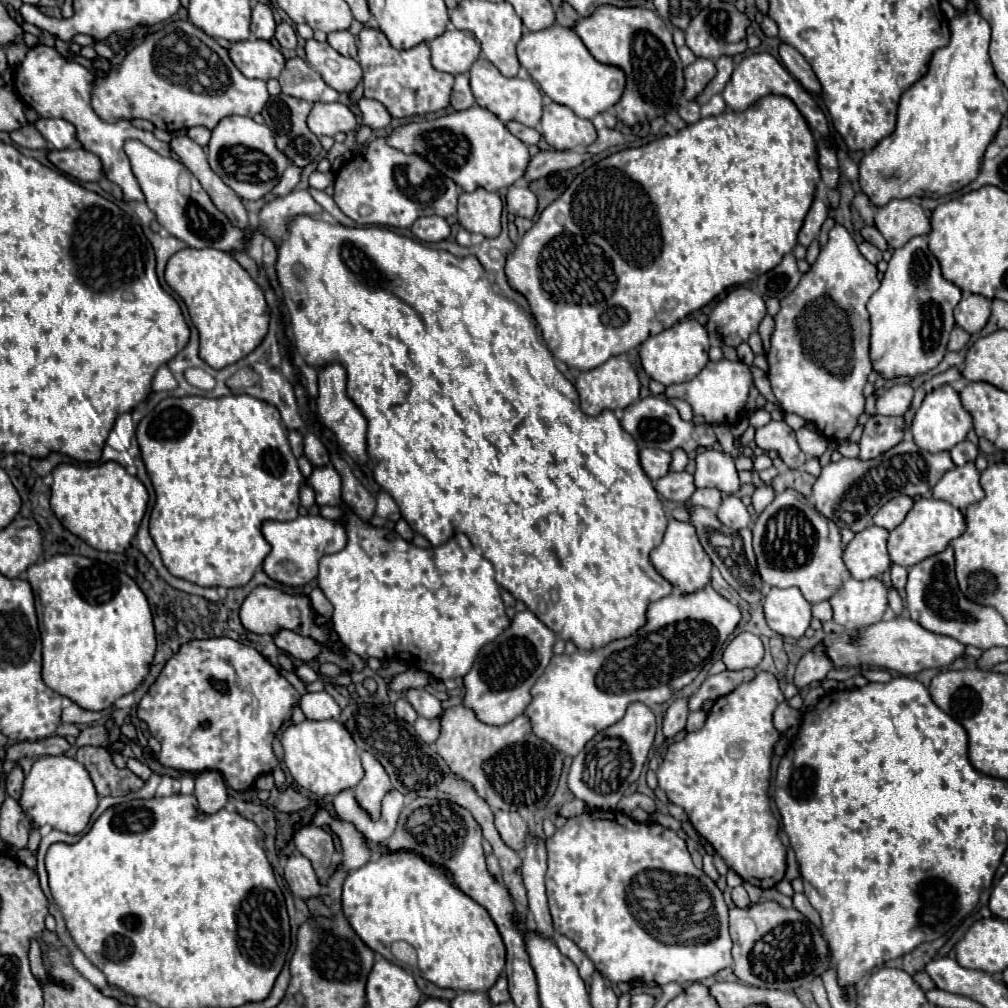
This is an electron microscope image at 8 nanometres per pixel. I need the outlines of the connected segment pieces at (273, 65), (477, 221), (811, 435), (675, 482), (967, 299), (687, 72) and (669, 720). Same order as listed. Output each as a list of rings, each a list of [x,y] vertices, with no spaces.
[[[256,38],[232,44],[230,56],[244,76],[258,80],[278,78],[286,64],[286,58],[278,48],[274,48],[266,40],[256,40]]]
[[[476,188],[474,192],[462,192],[458,198],[458,222],[468,232],[478,232],[486,238],[500,234],[502,200],[496,192]]]
[[[806,428],[796,430],[796,440],[798,440],[798,446],[802,448],[802,452],[808,458],[818,458],[828,448],[828,438],[826,436],[822,436],[820,432],[810,432]]]
[[[670,472],[654,482],[654,490],[666,500],[688,502],[696,486],[694,486],[694,478],[688,472]]]
[[[966,294],[954,308],[954,318],[968,334],[980,332],[990,318],[990,300],[980,294]]]
[[[696,58],[696,62],[684,68],[684,80],[686,80],[684,96],[688,100],[694,100],[714,76],[716,76],[714,62],[708,58]]]
[[[678,698],[670,704],[670,708],[664,714],[664,736],[672,738],[674,734],[678,734],[680,730],[684,730],[686,726],[686,718],[688,718],[690,710],[688,710],[688,698]]]

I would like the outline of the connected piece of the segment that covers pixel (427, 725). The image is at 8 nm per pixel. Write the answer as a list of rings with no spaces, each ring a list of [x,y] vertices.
[[[436,716],[436,718],[418,718],[416,720],[416,724],[414,724],[414,728],[416,728],[416,734],[426,742],[426,744],[434,744],[436,740],[438,740],[438,736],[440,736],[440,716]]]

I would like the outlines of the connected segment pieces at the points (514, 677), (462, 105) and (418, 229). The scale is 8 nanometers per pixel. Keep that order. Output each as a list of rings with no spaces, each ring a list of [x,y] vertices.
[[[530,610],[516,612],[510,628],[484,646],[472,670],[464,676],[464,704],[468,704],[468,708],[476,708],[476,716],[486,724],[508,724],[508,720],[514,720],[530,704],[530,688],[548,666],[554,642],[556,634]]]
[[[458,74],[454,90],[452,90],[452,108],[454,110],[468,110],[472,106],[476,106],[476,98],[474,98],[474,94],[470,90],[468,76],[466,74]]]
[[[422,216],[412,224],[410,230],[424,242],[440,242],[450,236],[450,226],[442,216]]]

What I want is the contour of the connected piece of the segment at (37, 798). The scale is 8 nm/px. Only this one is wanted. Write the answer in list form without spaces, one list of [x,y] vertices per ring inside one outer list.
[[[64,754],[42,756],[32,764],[32,770],[24,780],[20,806],[32,818],[34,826],[48,824],[68,834],[80,834],[98,806],[98,794],[88,770],[78,760]]]

